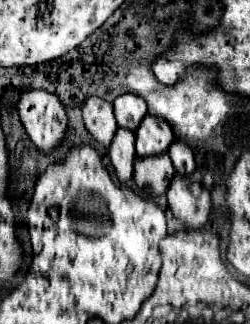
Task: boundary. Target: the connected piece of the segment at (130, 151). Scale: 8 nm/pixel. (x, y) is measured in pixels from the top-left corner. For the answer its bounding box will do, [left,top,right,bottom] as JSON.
[108,128,134,182]

